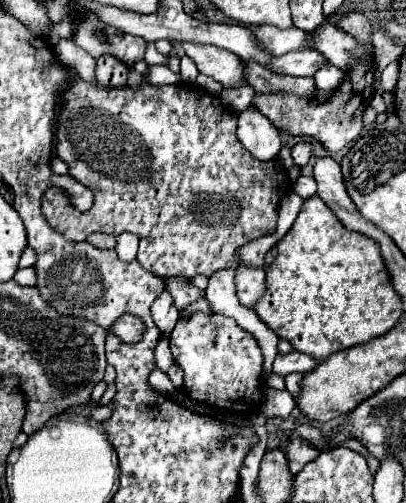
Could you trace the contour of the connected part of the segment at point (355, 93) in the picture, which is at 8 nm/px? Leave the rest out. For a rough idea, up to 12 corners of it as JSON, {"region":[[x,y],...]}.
{"region":[[373,64],[347,72],[333,98],[261,96],[279,130],[337,152],[363,130]]}

